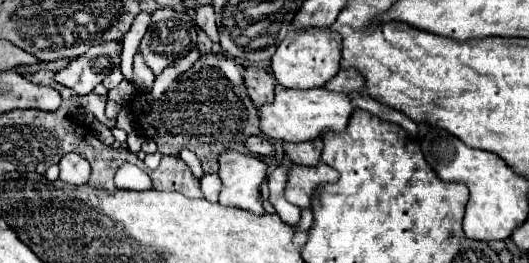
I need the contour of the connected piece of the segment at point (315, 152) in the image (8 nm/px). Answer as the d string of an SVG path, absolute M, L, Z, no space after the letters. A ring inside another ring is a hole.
M313 139L313 141L305 141L305 143L283 143L285 153L289 155L289 159L295 165L311 165L315 167L321 159L321 149L323 149L323 141L321 139Z

